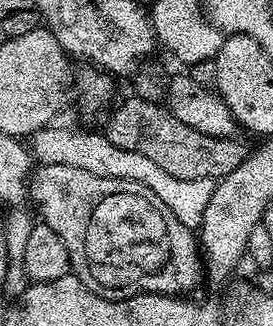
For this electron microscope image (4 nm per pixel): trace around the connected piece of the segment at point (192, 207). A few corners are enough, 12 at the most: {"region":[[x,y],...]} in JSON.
{"region":[[51,124],[29,135],[38,166],[144,184],[197,231],[215,179],[176,180],[140,152]]}

